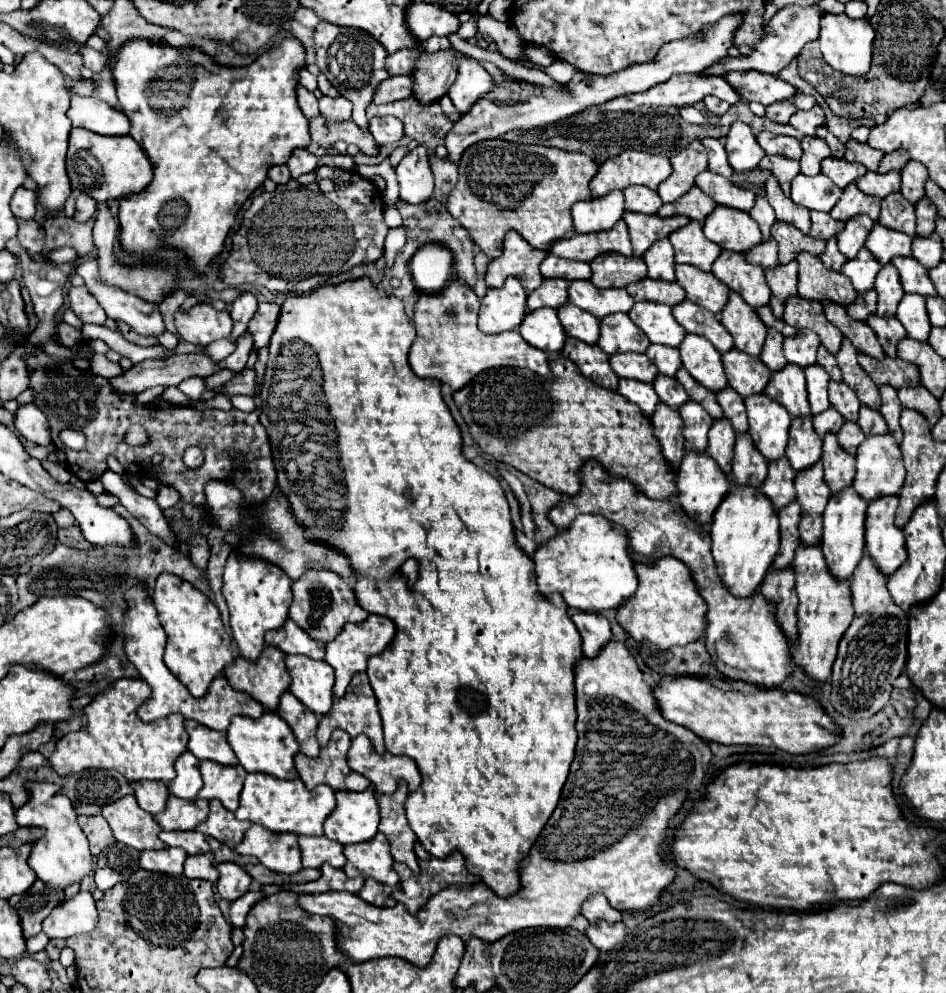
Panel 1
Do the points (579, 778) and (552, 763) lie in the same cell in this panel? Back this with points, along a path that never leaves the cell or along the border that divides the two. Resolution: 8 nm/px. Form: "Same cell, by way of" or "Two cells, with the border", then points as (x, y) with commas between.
Two cells, with the border (534, 844), (559, 803), (562, 789), (566, 784), (569, 770), (574, 760), (578, 740), (575, 728), (577, 721), (575, 687)

